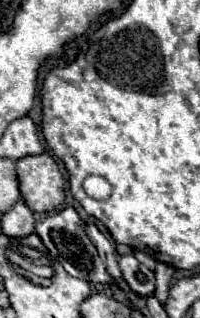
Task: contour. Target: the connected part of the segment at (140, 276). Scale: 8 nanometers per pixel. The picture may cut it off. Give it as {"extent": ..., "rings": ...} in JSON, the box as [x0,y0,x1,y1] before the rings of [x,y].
{"extent":[119,254,155,298],"rings":[[[133,254],[121,256],[119,258],[119,266],[121,266],[125,282],[129,284],[129,288],[137,296],[145,298],[145,296],[153,294],[153,290],[155,290],[155,274],[147,266],[137,262],[137,258]]]}

